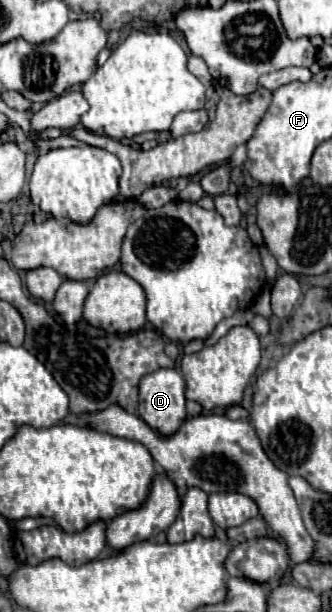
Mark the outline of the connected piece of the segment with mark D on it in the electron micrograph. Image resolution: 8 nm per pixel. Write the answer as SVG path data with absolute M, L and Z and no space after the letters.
M174 368L156 370L140 380L138 416L160 436L172 436L186 420L184 378Z

